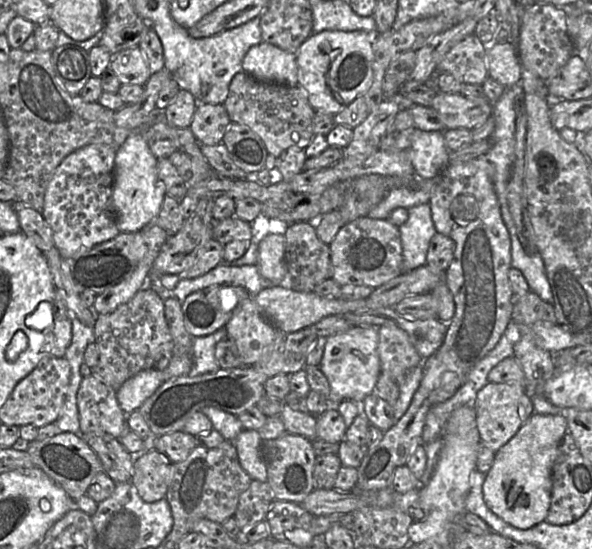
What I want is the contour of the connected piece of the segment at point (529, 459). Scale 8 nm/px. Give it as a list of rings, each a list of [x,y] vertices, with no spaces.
[[[564,412],[557,415],[533,413],[518,432],[496,453],[483,483],[487,507],[506,523],[529,529],[547,517],[552,493],[552,469],[568,425]]]

